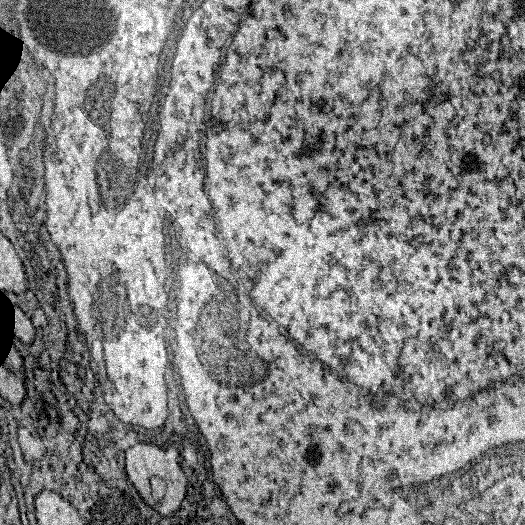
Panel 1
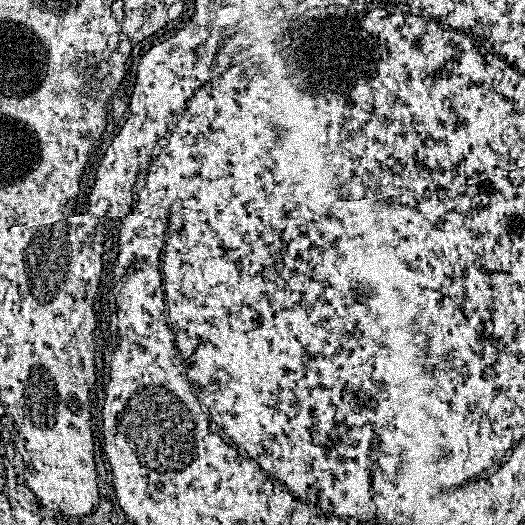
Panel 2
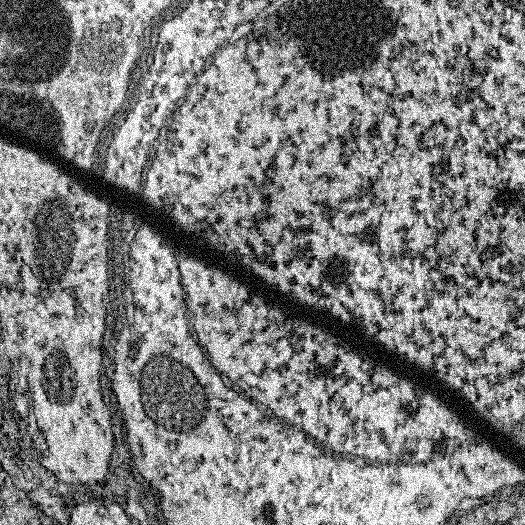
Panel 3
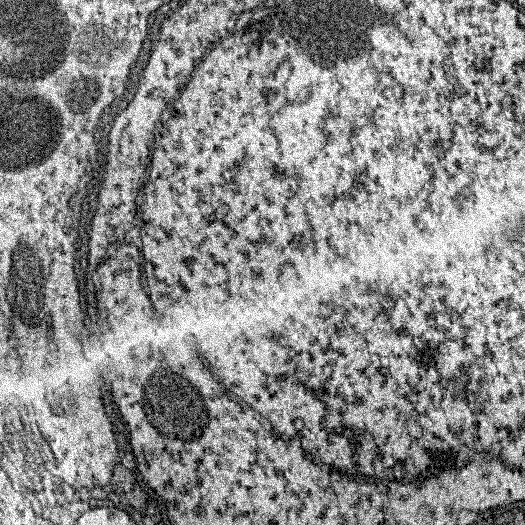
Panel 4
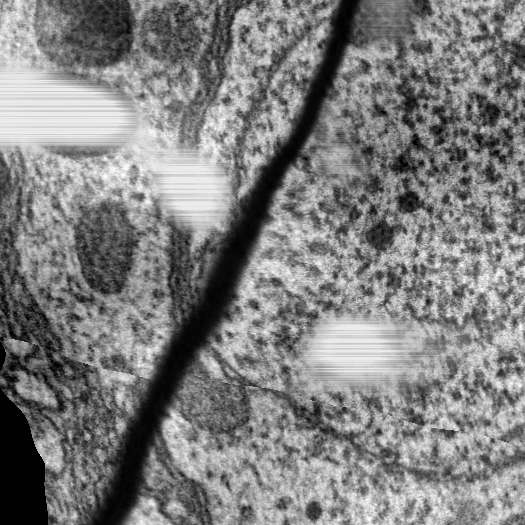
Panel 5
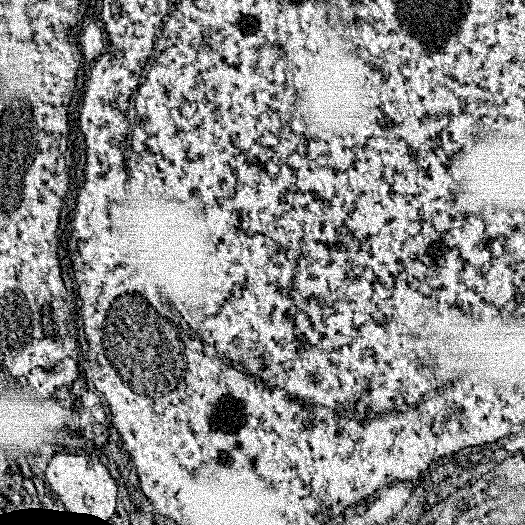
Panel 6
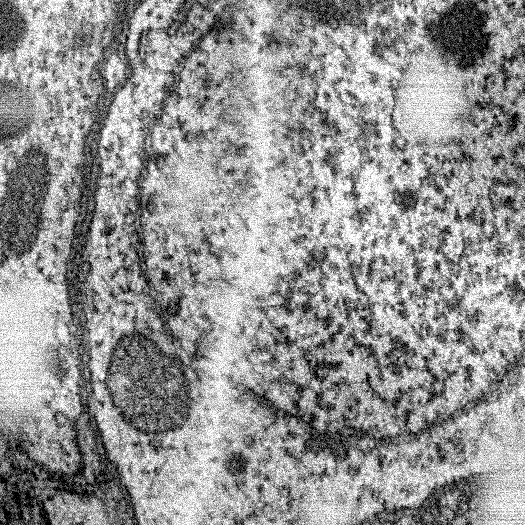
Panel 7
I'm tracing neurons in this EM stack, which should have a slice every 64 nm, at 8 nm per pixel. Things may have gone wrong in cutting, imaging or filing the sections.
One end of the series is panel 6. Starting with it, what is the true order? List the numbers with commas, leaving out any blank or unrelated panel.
6, 7, 1, 2, 5, 3, 4

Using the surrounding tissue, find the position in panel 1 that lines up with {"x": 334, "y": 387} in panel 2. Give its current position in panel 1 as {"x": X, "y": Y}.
{"x": 373, "y": 268}

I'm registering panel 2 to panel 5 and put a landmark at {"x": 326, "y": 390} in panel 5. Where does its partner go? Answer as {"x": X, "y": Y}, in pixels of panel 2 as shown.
{"x": 298, "y": 449}

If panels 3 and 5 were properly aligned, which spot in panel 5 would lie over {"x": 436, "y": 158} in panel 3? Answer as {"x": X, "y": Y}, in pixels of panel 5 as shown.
{"x": 473, "y": 134}

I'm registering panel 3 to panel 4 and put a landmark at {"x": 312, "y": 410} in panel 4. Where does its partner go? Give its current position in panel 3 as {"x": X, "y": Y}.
{"x": 315, "y": 395}

